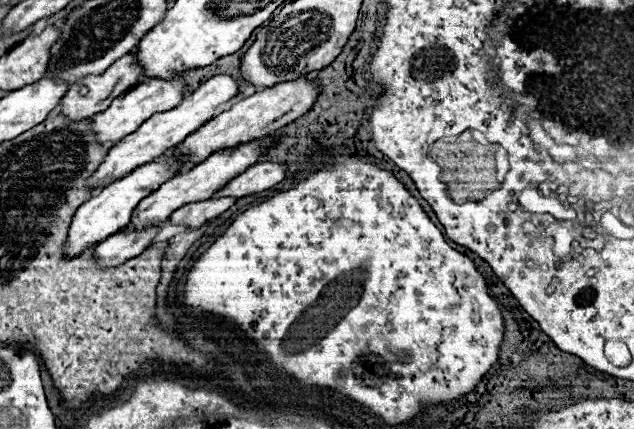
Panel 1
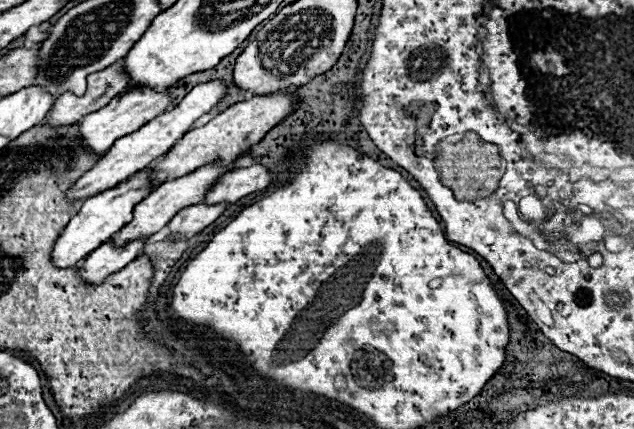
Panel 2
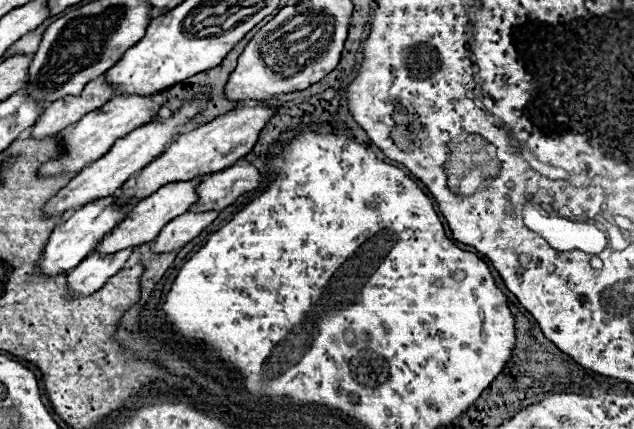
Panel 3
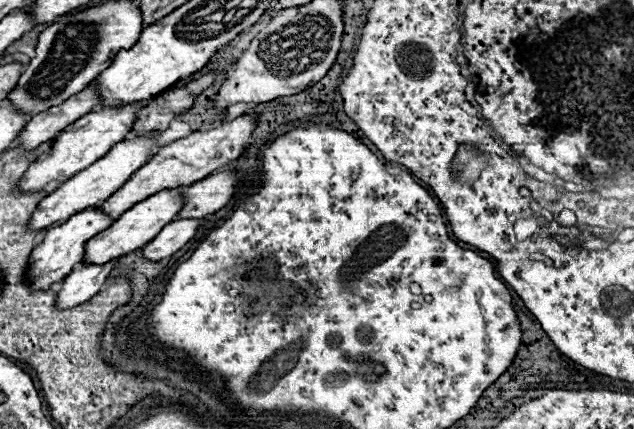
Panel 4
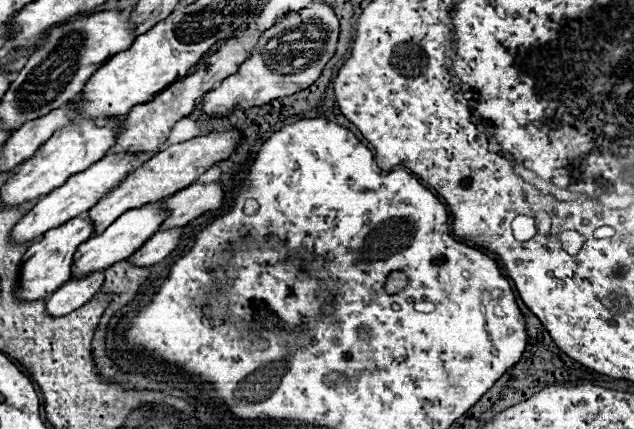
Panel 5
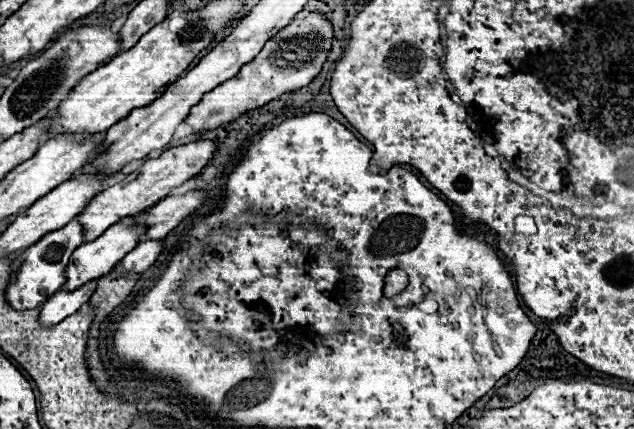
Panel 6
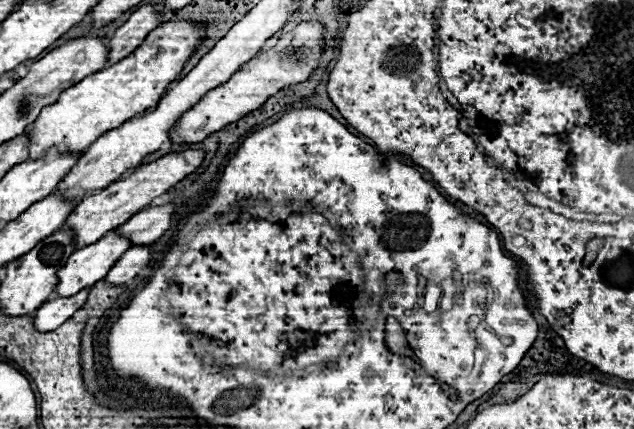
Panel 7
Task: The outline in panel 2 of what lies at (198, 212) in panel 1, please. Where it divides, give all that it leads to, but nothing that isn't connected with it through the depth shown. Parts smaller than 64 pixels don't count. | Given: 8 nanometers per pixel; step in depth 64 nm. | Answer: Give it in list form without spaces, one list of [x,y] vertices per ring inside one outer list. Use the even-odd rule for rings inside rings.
[[[220,202],[220,204],[194,204],[194,206],[180,210],[180,214],[176,214],[168,222],[168,228],[172,232],[170,236],[172,238],[176,238],[176,236],[192,238],[194,234],[202,232],[208,224],[212,224],[226,208],[228,208],[228,204]]]

